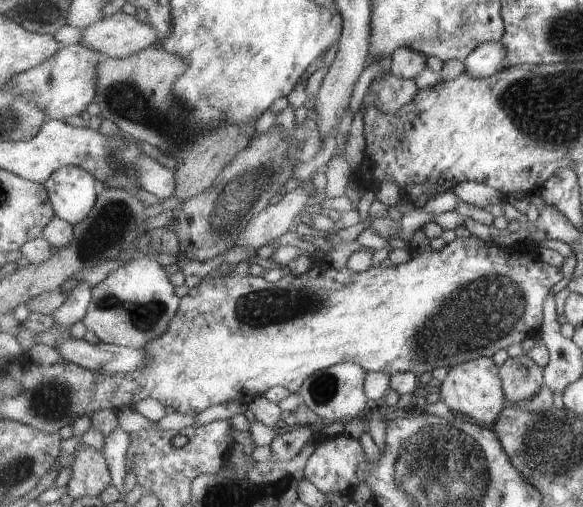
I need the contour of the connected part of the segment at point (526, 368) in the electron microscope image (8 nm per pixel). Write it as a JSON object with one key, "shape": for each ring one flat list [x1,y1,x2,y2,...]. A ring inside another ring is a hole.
{"shape":[[527,355,509,357,499,368,505,397,511,403,529,402,545,387,544,369]]}

